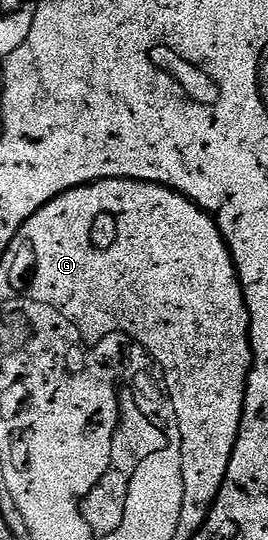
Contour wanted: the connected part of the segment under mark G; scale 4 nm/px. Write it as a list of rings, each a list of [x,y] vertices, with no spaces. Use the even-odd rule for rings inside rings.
[[[106,179],[105,181],[92,181],[88,185],[79,185],[74,187],[70,191],[66,191],[62,195],[58,195],[54,199],[50,199],[50,203],[46,203],[46,207],[42,207],[34,211],[31,216],[25,218],[22,223],[22,227],[19,232],[20,239],[28,237],[32,243],[34,243],[34,249],[36,249],[36,243],[38,243],[38,283],[34,283],[34,295],[36,297],[42,297],[40,301],[48,301],[48,304],[56,305],[57,308],[62,308],[64,311],[70,311],[67,315],[72,315],[72,309],[74,309],[74,315],[86,315],[84,319],[83,330],[86,331],[87,338],[90,337],[100,337],[100,333],[108,333],[108,329],[117,329],[116,327],[116,307],[122,311],[132,311],[132,323],[136,323],[138,327],[144,327],[144,344],[145,343],[154,343],[156,349],[160,351],[162,355],[162,362],[164,362],[165,369],[168,369],[168,375],[170,375],[171,383],[182,383],[182,407],[186,407],[186,399],[190,401],[188,405],[190,407],[198,407],[198,409],[212,409],[212,423],[222,417],[222,437],[220,439],[220,455],[228,449],[234,449],[236,446],[236,440],[238,439],[238,431],[240,430],[240,424],[242,423],[242,415],[244,414],[244,400],[246,399],[246,387],[248,386],[248,376],[252,374],[252,340],[250,339],[250,315],[248,314],[248,308],[246,307],[246,299],[244,298],[244,292],[240,286],[240,280],[236,274],[236,264],[232,261],[232,256],[228,250],[228,244],[224,241],[224,236],[220,233],[220,228],[216,225],[216,218],[212,216],[211,213],[207,213],[204,209],[199,209],[194,202],[192,202],[188,197],[184,197],[181,193],[177,193],[175,189],[167,189],[165,185],[155,185],[149,181],[131,181],[130,179]],[[70,297],[74,299],[80,299],[84,301],[82,307],[76,307],[76,305],[65,305],[59,304],[60,301],[70,301]]]

